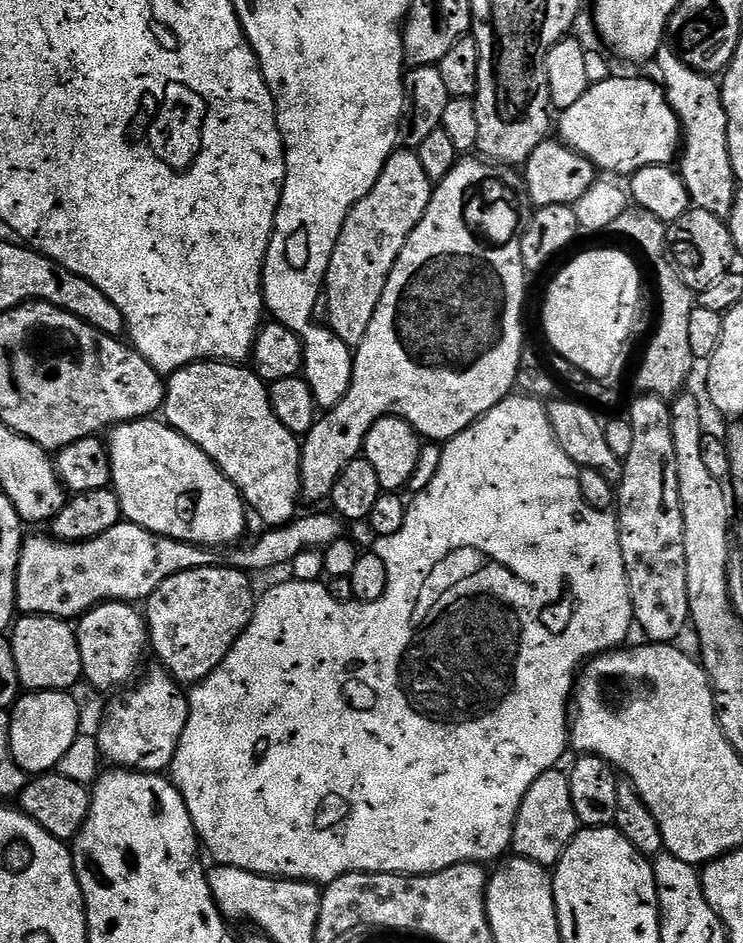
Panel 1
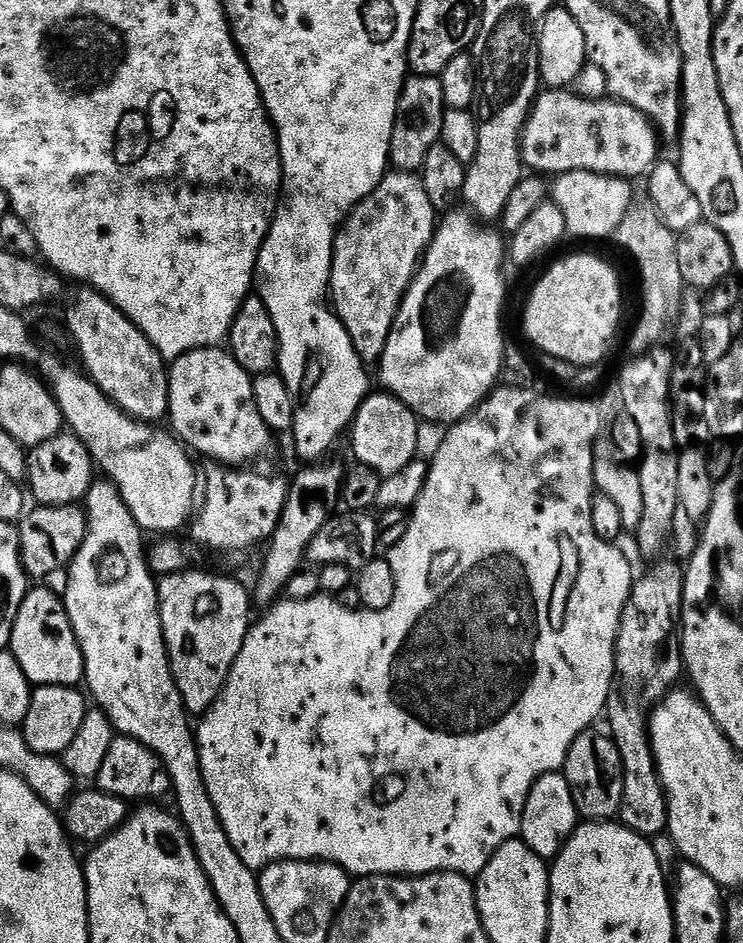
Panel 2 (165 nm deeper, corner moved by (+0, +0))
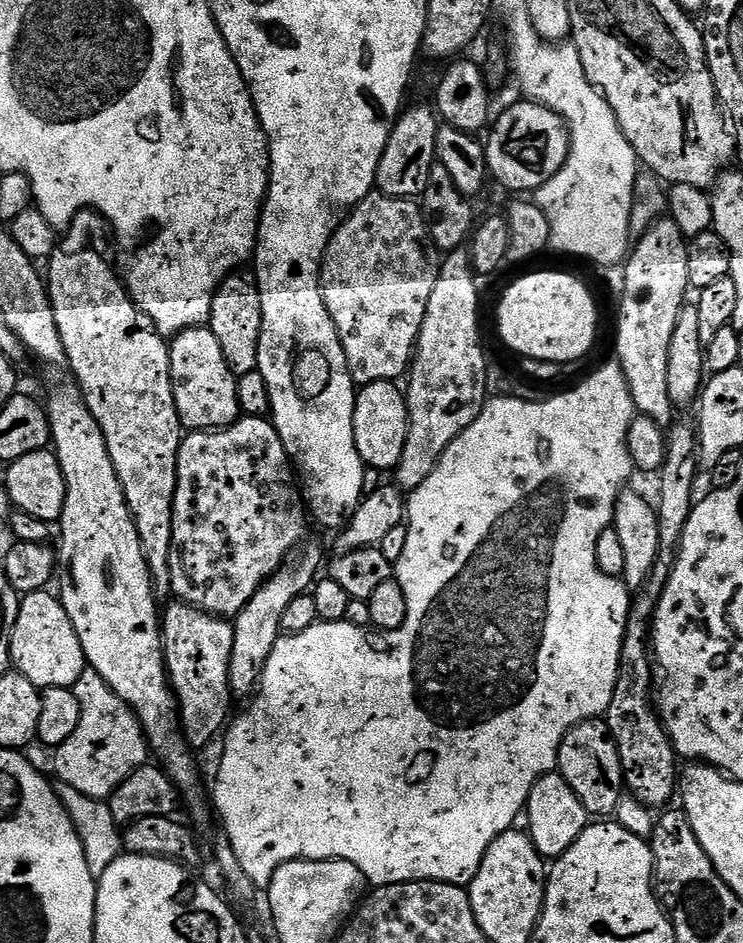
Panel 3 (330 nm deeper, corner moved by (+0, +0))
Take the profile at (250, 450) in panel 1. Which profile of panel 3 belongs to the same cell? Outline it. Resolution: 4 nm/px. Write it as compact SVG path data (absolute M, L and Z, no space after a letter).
M201 326L188 328L170 340L170 370L172 371L172 389L174 402L180 415L180 423L188 430L215 430L228 428L242 413L238 406L237 376L226 366L226 354L222 354L222 346L218 346L218 338L214 338L211 328Z

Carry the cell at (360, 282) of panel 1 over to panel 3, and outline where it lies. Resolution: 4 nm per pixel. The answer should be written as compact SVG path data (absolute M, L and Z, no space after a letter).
M373 190L366 199L364 199L357 208L352 209L348 213L347 218L344 219L344 223L340 225L340 229L330 238L327 250L324 251L324 264L320 267L320 289L322 290L322 298L324 299L324 305L326 310L330 314L330 318L334 322L334 326L338 330L338 338L342 342L342 350L346 354L348 359L348 369L352 375L352 380L357 384L357 386L363 386L365 384L373 384L374 382L386 382L387 380L396 382L399 381L399 376L403 377L405 373L409 371L412 357L416 354L416 340L420 336L420 331L422 330L422 318L426 318L426 302L430 302L430 294L434 291L434 282L436 281L436 274L438 271L438 260L437 257L432 257L432 252L434 253L433 245L430 243L430 237L428 235L428 226L424 222L424 213L422 211L421 205L417 203L415 199L403 200L402 198L394 198L393 196L387 196L384 192L379 190Z

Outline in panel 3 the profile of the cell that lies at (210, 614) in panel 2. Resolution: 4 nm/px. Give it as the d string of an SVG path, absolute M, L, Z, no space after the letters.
M172 602L162 612L164 663L178 701L184 739L193 750L206 747L216 735L217 739L230 720L228 711L234 703L232 685L228 682L230 654L234 650L232 626L231 619L214 616L183 602Z

